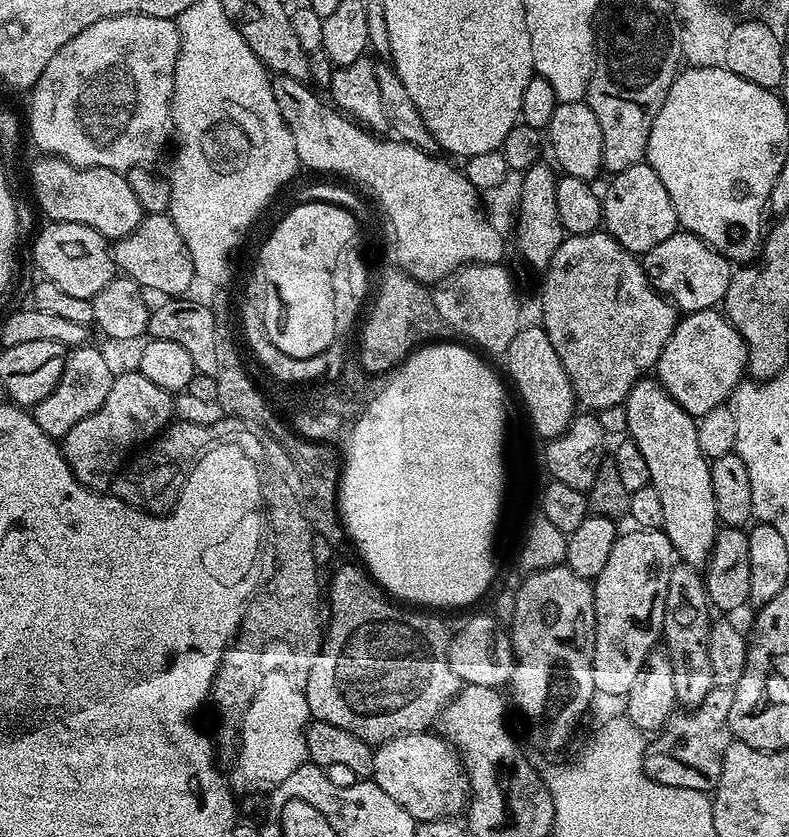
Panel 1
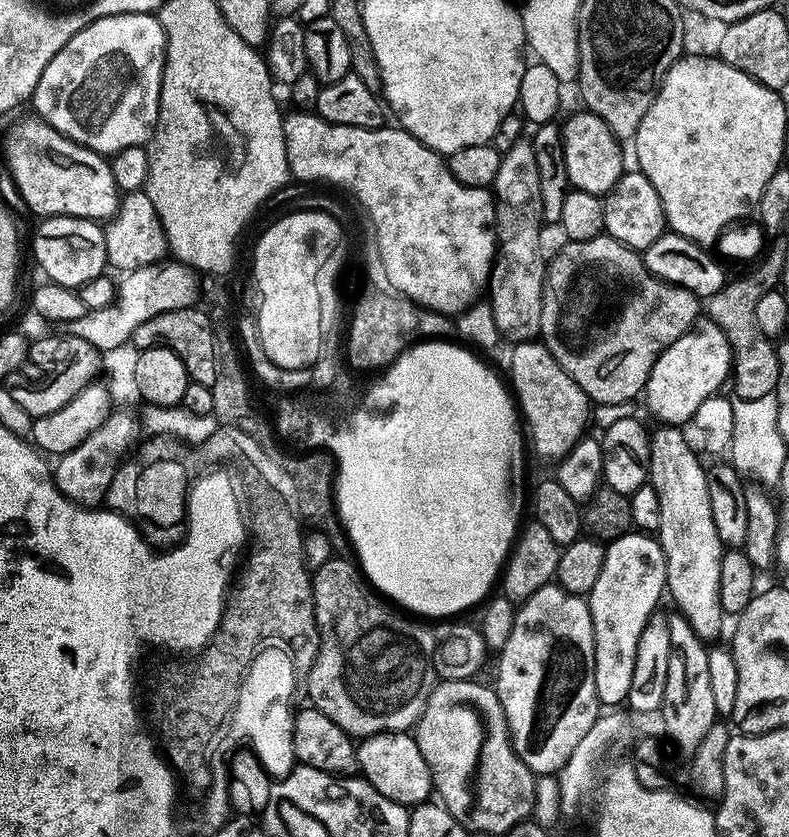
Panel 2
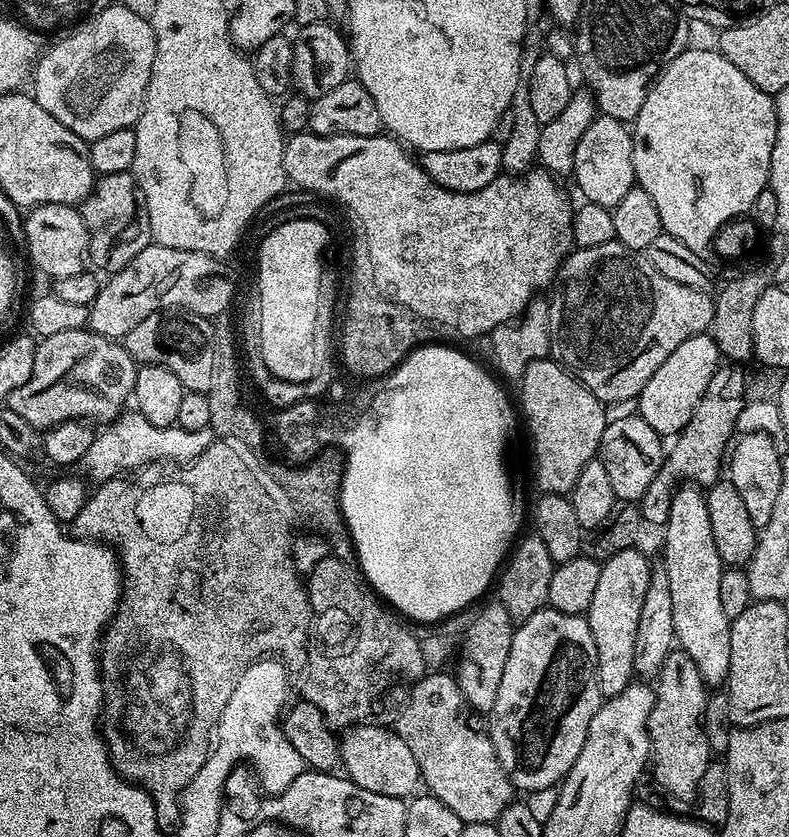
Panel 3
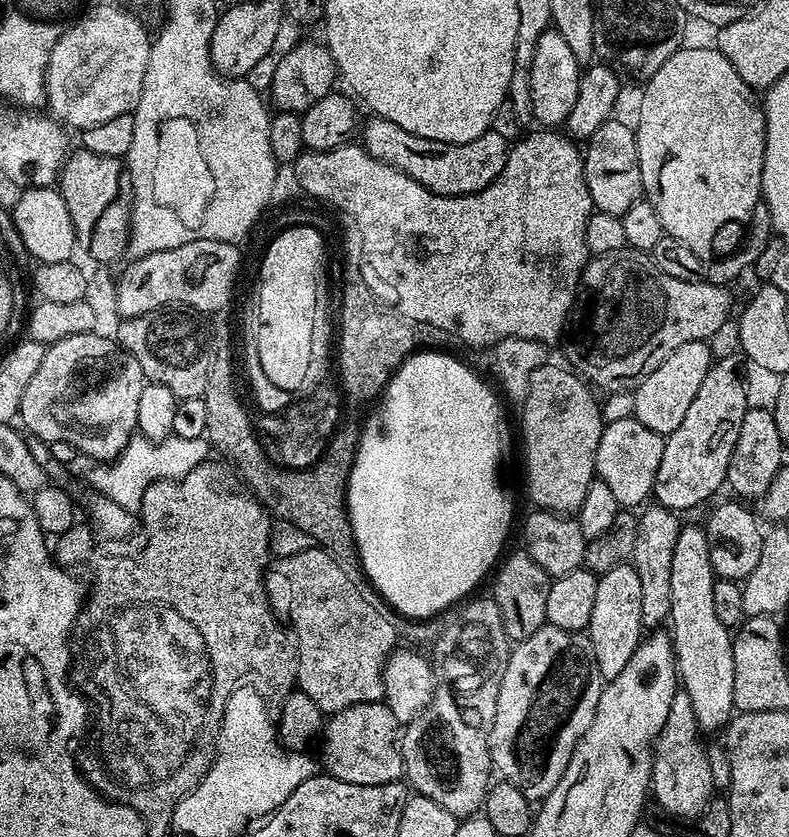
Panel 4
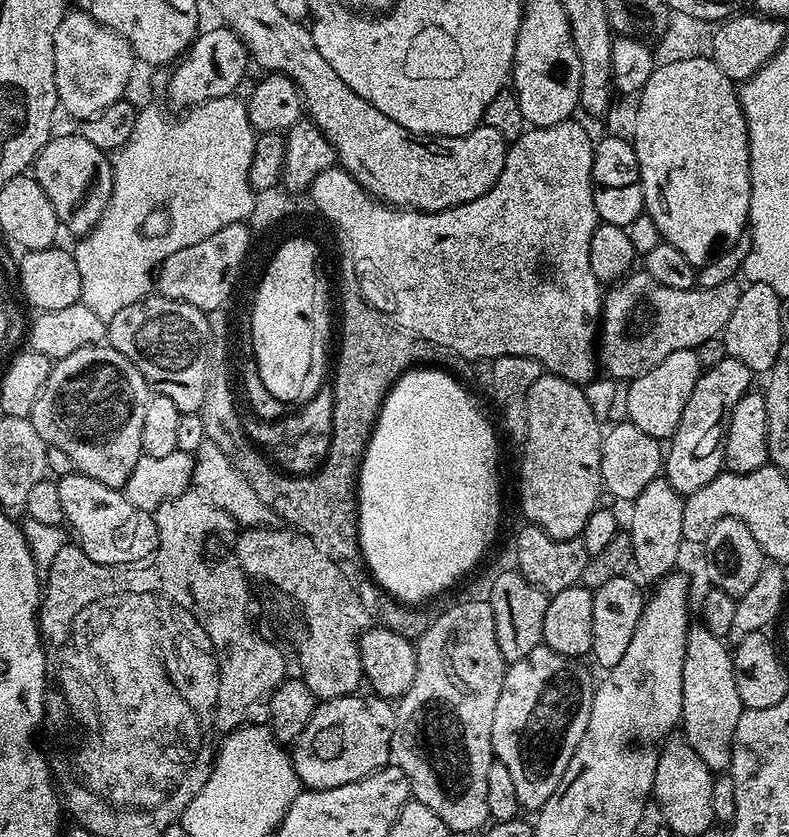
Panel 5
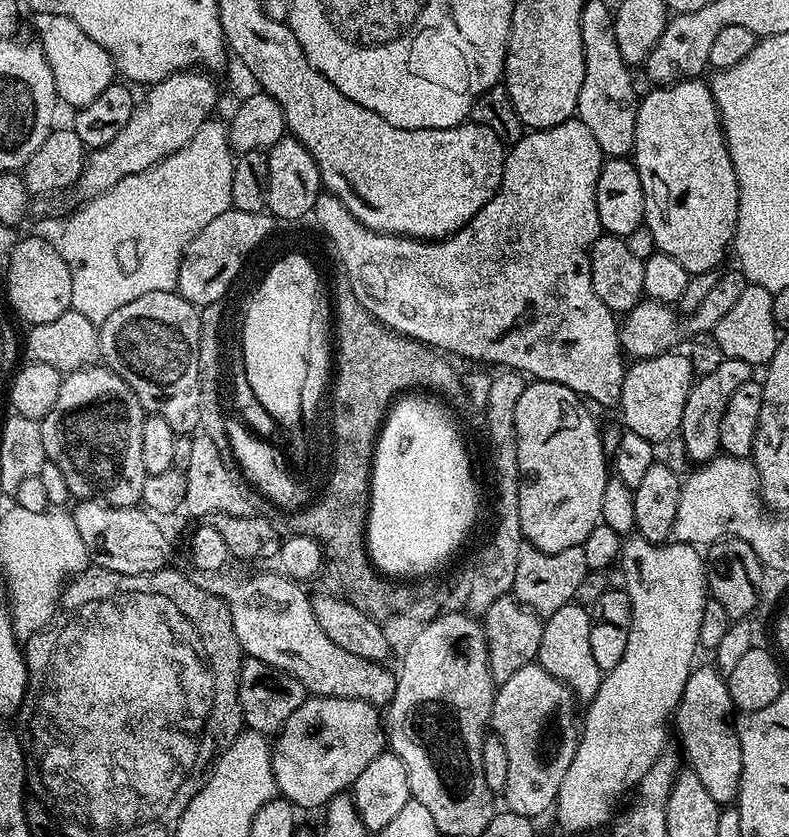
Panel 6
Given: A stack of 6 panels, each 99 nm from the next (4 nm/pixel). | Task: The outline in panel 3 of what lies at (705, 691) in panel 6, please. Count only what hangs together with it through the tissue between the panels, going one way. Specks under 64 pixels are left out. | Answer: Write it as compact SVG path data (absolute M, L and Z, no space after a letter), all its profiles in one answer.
M680 486L673 491L670 518L662 526L664 532L663 567L668 569L670 598L674 602L674 630L679 651L690 654L702 674L705 684L723 685L730 670L730 621L722 614L722 601L718 599L718 582L722 582L725 565L721 563L718 546L714 546L714 533L710 531L710 510L705 493L696 486Z

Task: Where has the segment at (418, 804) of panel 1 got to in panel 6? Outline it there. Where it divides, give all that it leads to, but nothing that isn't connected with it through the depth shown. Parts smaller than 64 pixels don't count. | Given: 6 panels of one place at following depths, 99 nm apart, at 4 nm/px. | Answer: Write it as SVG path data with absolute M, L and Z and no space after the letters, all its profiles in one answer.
M309 695L286 718L271 750L277 793L297 809L320 810L330 797L348 792L358 774L386 751L385 721L381 709L370 702Z

